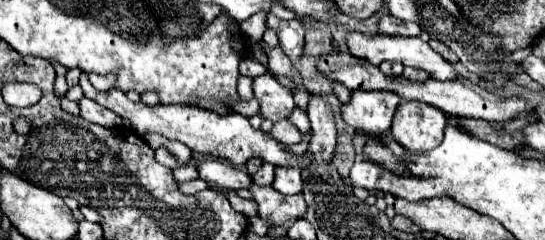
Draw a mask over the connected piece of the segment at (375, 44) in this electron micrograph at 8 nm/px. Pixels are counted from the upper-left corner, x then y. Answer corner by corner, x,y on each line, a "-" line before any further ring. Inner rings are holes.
348,32
346,34
346,44
352,56
366,60
372,66
380,66
382,62
400,62
404,66
412,66
412,68
420,68
426,70
432,78
436,80
456,80
458,72
454,70
454,66
450,62
446,62
440,54
436,54
426,42
422,42
420,38
404,38
404,36
386,36
386,34
362,34
362,32

